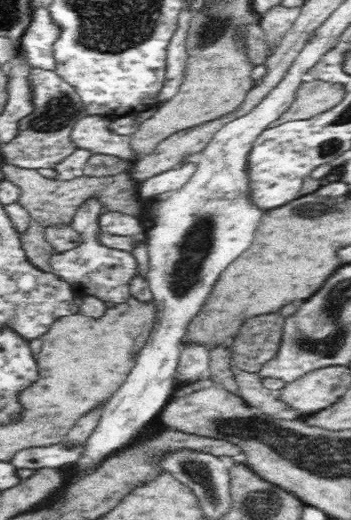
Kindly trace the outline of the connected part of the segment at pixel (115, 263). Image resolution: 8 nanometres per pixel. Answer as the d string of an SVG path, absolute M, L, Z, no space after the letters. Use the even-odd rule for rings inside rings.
M89 198L77 209L71 224L83 242L73 249L54 254L50 267L54 275L72 285L76 295L89 294L103 302L125 303L130 298L131 281L138 275L137 260L131 252L111 249L98 240L101 208L102 205L95 198Z

